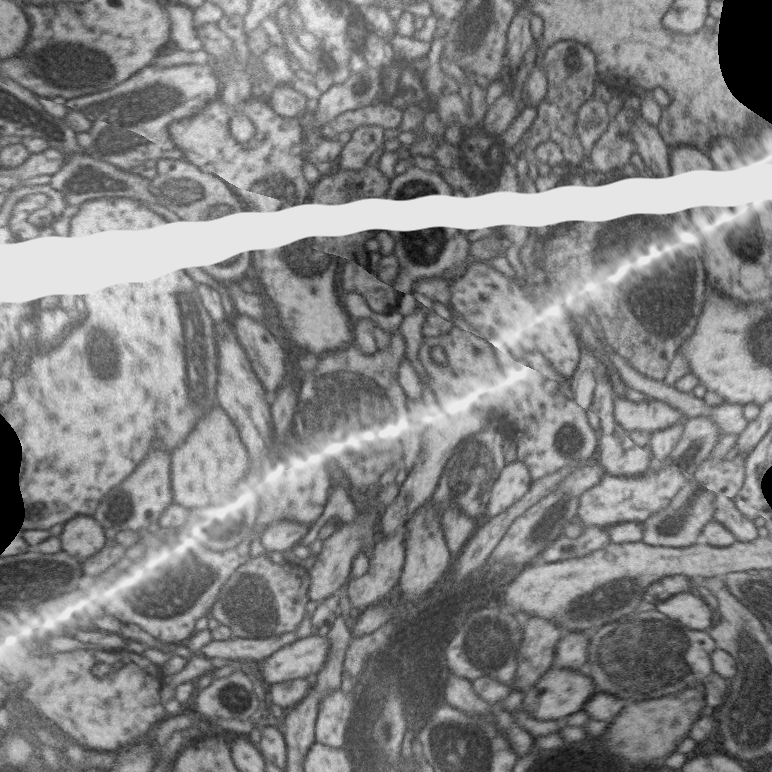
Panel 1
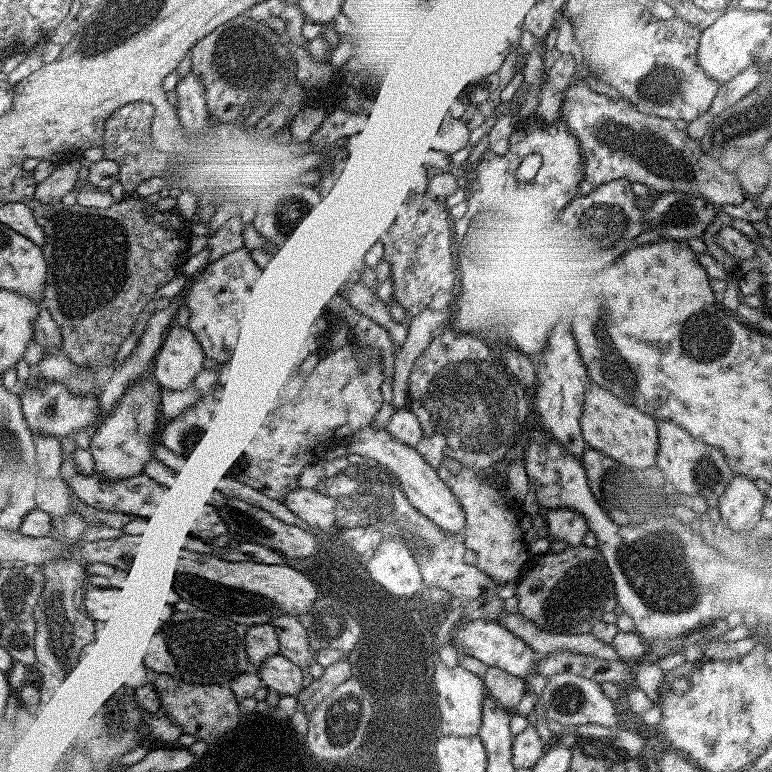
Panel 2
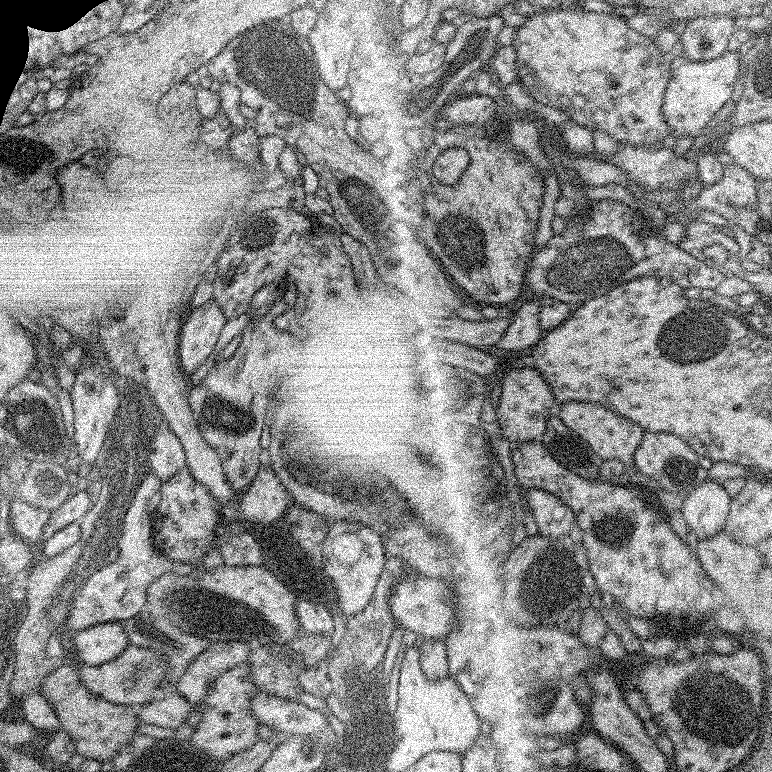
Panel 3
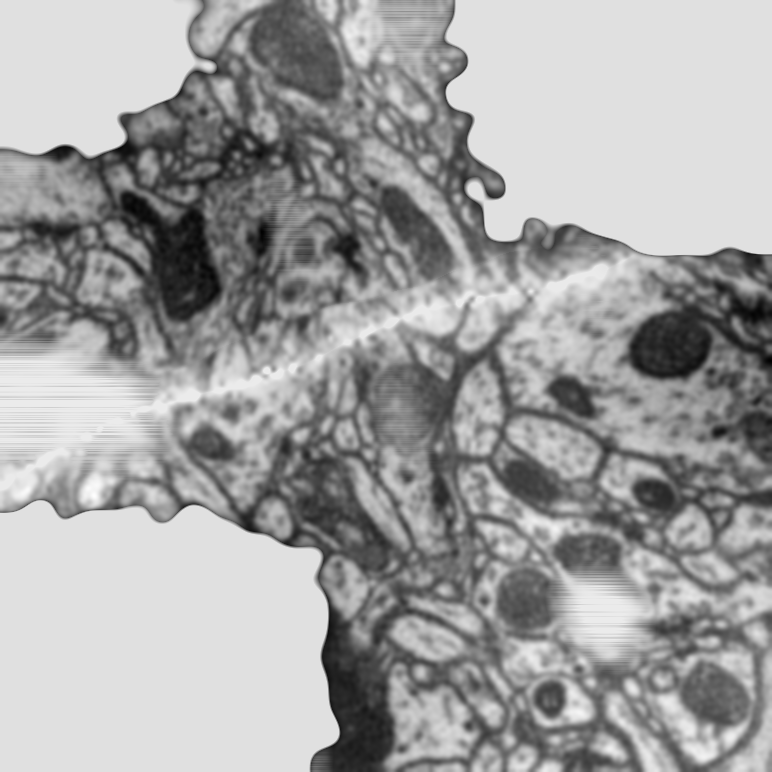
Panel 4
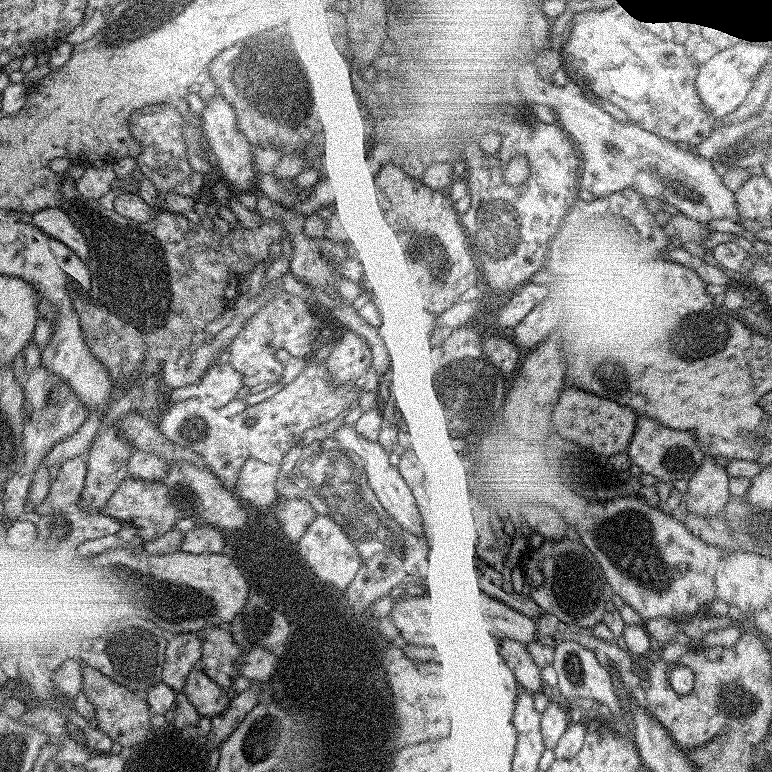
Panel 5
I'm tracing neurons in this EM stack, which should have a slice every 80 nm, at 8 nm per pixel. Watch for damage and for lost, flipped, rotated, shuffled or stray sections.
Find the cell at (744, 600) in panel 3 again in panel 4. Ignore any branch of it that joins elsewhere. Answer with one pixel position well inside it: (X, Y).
(712, 570)

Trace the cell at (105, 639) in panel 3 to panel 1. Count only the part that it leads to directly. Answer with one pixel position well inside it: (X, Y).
(689, 610)

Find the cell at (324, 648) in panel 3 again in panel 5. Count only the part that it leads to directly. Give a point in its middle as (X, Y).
(259, 664)

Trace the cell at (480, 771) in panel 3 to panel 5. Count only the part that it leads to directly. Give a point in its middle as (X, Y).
(530, 744)

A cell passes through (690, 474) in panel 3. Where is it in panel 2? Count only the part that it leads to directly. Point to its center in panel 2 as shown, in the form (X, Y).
(696, 470)

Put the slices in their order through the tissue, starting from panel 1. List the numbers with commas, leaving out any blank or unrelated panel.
1, 2, 5, 4, 3

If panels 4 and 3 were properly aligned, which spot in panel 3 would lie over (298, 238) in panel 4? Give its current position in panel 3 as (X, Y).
(255, 225)

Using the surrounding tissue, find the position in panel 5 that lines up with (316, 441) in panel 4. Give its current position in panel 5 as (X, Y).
(332, 436)

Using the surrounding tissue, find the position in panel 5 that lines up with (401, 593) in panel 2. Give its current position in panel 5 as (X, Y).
(337, 574)

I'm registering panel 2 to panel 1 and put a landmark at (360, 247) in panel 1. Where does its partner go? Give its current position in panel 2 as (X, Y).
(402, 262)

